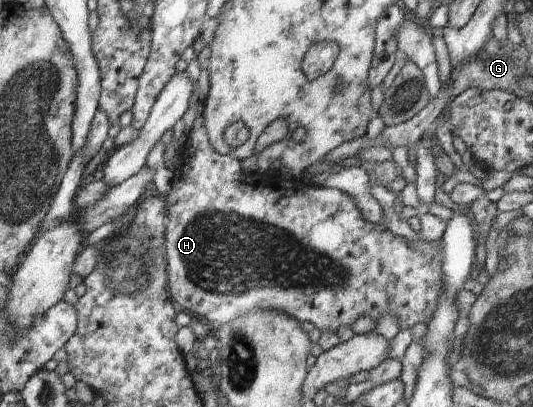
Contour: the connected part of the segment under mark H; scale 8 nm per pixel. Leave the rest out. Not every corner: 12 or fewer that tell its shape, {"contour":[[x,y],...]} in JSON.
{"contour":[[177,151],[168,290],[210,327],[428,325],[442,240],[343,190]]}

